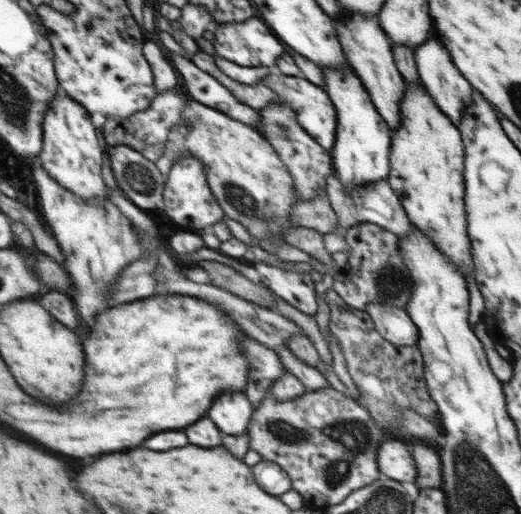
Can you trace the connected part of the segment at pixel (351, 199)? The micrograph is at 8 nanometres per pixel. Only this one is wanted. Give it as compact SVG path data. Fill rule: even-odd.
M330 175L325 180L325 192L338 223L336 231L324 234L323 244L325 244L325 250L331 255L337 252L345 252L349 255L351 247L350 244L347 244L344 234L362 222L379 225L395 234L399 239L404 238L413 228L409 217L405 215L401 201L393 193L388 181L377 181L377 183L365 185L359 189L351 189L349 193L345 193L345 186L341 185L338 177Z

